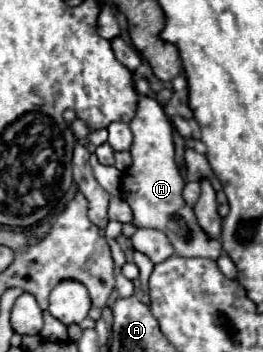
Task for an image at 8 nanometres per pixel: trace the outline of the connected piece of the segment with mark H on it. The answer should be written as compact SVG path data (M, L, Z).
M144 97L138 102L136 116L130 122L130 130L134 134L134 142L130 148L132 166L128 168L122 188L126 192L126 202L134 212L134 226L156 228L164 232L174 246L178 256L196 256L218 260L222 254L222 244L216 238L206 236L202 226L196 220L192 206L188 206L182 198L184 180L174 162L174 142L172 142L172 124L154 98Z

